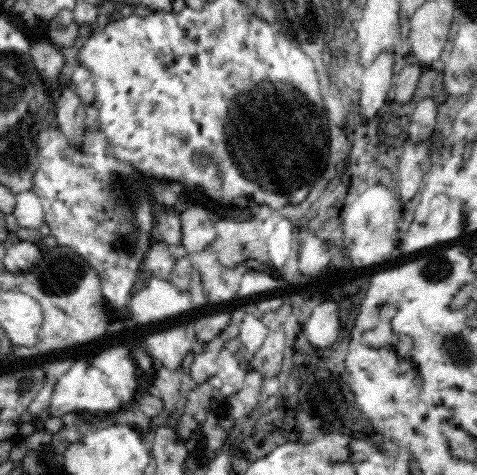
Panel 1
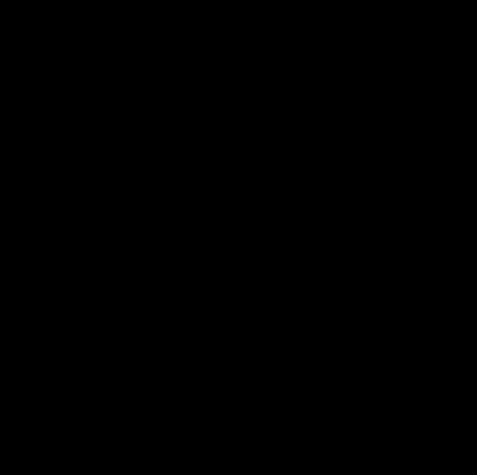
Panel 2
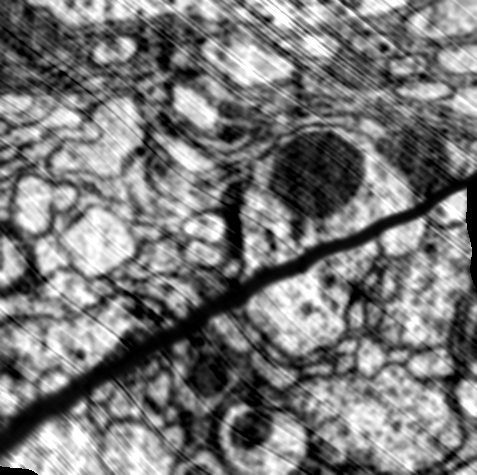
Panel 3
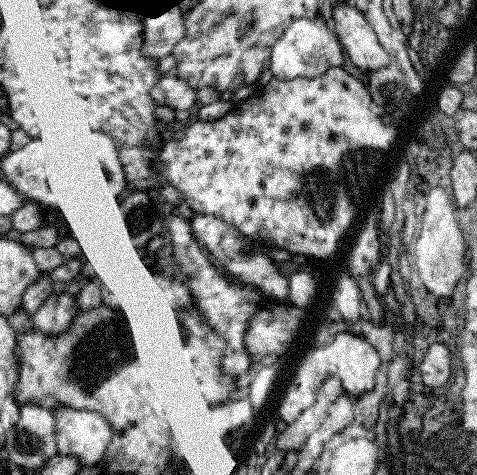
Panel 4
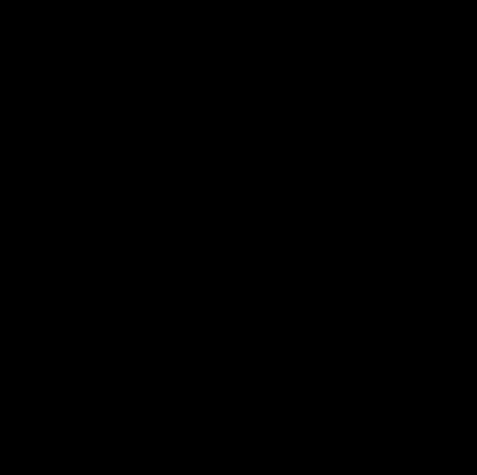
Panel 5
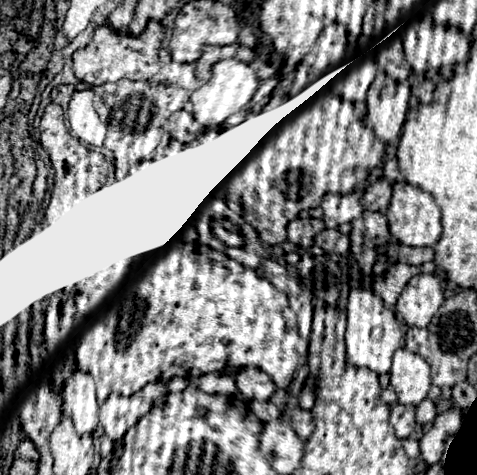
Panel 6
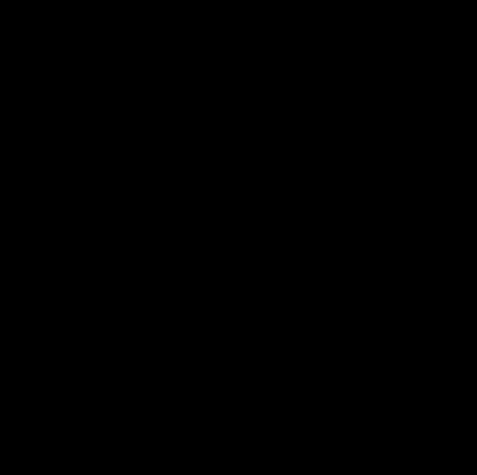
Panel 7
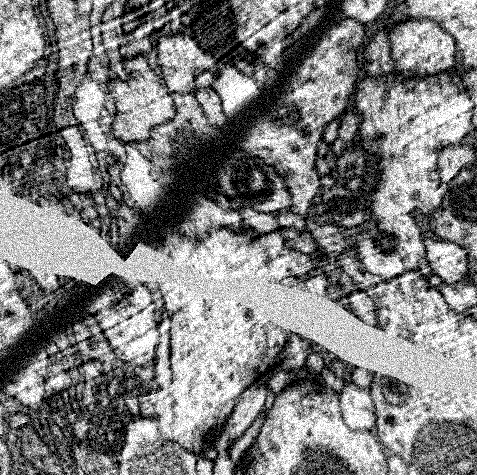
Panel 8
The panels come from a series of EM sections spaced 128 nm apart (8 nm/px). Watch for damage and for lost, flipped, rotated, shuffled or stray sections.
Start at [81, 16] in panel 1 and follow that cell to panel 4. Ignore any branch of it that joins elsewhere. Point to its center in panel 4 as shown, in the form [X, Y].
[164, 114]

